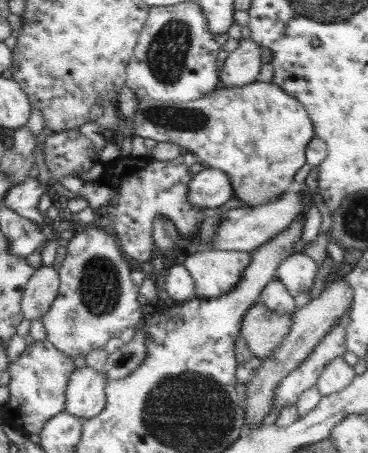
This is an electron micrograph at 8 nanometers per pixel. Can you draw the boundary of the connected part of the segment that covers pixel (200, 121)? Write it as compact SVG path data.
M256 81L240 87L219 85L211 94L187 103L138 99L133 116L128 119L127 130L131 136L176 144L182 152L191 152L204 168L223 171L230 180L233 197L239 199L238 206L247 208L267 204L289 190L293 175L305 164L304 150L314 137L311 121L300 102L278 86Z

